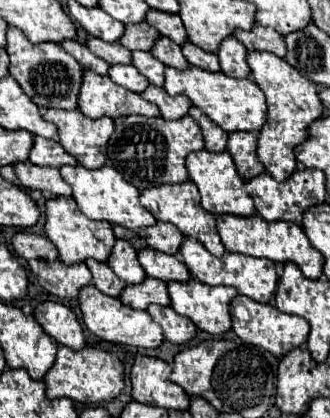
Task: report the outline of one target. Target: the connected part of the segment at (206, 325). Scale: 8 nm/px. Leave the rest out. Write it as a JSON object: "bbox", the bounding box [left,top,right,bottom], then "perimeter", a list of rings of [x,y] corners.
{"bbox":[170,279,238,335],"perimeter":[[[196,279],[184,283],[170,281],[170,307],[188,317],[200,331],[210,335],[226,333],[232,327],[230,321],[230,301],[238,295],[232,287],[208,287]]]}

